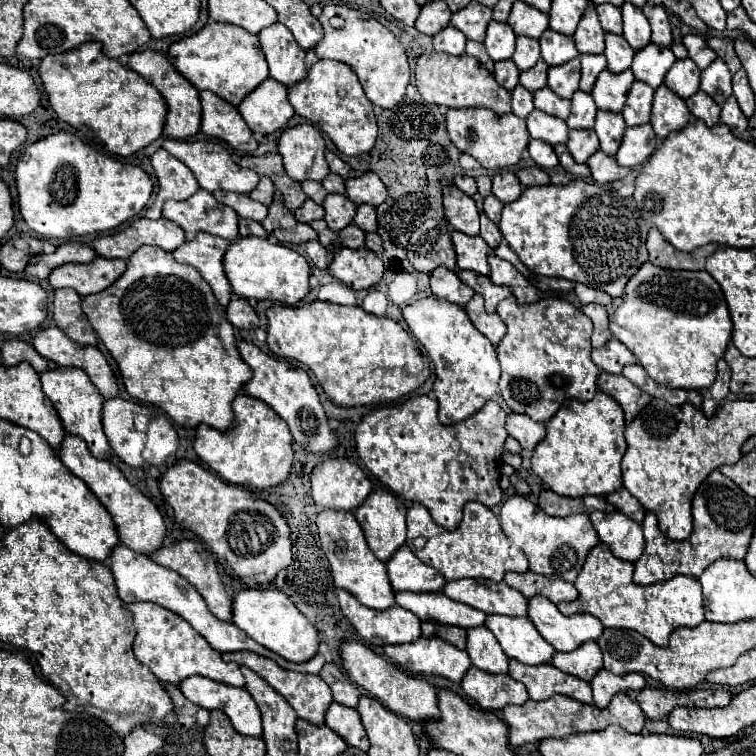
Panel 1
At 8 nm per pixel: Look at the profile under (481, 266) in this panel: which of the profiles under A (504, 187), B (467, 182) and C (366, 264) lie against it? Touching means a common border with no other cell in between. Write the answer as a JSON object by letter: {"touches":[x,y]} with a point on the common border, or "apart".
{"A":"apart","B":"apart","C":"apart"}

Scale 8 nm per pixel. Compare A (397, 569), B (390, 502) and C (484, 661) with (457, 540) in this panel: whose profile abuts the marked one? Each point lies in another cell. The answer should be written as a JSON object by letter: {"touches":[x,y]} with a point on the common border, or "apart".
{"A":{"touches":[428,564]},"B":{"touches":[406,524]},"C":"apart"}

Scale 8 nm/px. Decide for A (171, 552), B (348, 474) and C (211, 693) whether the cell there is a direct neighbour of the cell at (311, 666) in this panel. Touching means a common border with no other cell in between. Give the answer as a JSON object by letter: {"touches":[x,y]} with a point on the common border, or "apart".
{"A":{"touches":[192,585]},"B":"apart","C":"apart"}

